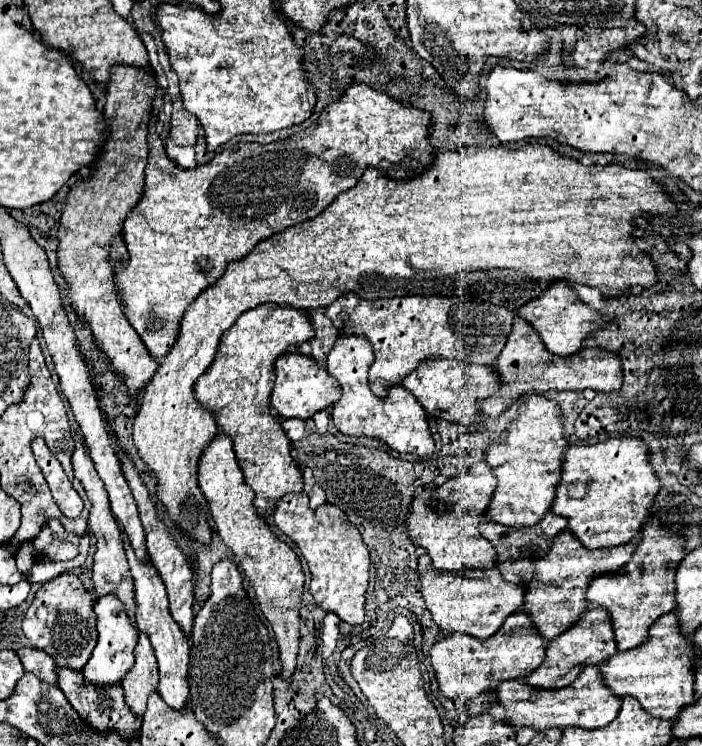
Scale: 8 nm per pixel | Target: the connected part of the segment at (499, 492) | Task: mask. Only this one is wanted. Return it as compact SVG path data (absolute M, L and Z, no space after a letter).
M528 396L520 406L518 420L512 420L500 440L492 442L484 452L486 464L498 478L492 500L484 512L486 520L504 526L530 526L542 520L550 510L550 500L554 500L558 468L566 446L568 440L564 438L560 406L542 396Z

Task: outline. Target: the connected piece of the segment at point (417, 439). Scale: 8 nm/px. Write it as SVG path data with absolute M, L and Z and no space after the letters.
M338 334L328 360L326 370L332 378L338 380L338 386L342 390L342 396L336 404L332 404L330 414L334 426L352 436L372 436L380 438L388 446L392 446L398 452L412 452L416 456L428 456L434 452L434 440L428 430L426 412L418 404L418 400L408 392L404 386L394 386L388 390L386 398L378 398L370 390L368 382L368 370L374 362L372 344L366 336L356 334Z

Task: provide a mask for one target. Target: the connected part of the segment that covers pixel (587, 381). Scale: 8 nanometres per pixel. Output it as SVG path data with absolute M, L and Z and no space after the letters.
M580 350L560 360L564 360L564 368L560 370L564 390L592 388L596 392L612 392L622 386L622 364L618 364L618 358L608 350Z

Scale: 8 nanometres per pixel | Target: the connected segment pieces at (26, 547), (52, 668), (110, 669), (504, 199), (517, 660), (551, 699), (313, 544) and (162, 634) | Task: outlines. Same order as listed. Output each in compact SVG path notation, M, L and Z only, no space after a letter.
M30 542L22 544L20 550L16 552L16 566L18 566L18 570L22 574L28 574L30 566L34 564L34 560L36 560L36 556L34 556L34 544L30 544Z
M24 646L24 648L18 648L16 654L20 656L26 672L34 672L46 684L52 684L52 686L58 684L56 664L54 664L54 660L50 656L46 656L46 652L38 652L36 648Z
M102 596L96 600L94 604L94 612L98 616L98 644L88 660L88 664L82 668L84 674L84 682L98 686L98 688L106 688L106 686L116 686L122 682L122 678L128 674L128 670L132 668L134 662L134 646L136 646L136 638L138 638L138 630L130 624L126 612L122 612L122 606L118 604L116 596Z
M526 144L524 148L516 148L510 150L506 146L498 146L498 148L460 148L460 150L446 150L446 152L436 152L432 164L428 166L426 172L422 172L416 178L410 180L394 180L388 178L384 174L380 174L376 168L366 168L362 178L358 180L358 184L346 192L342 192L322 214L318 214L312 220L300 222L292 228L286 228L284 232L278 232L276 236L270 236L262 242L258 242L254 246L252 252L248 252L246 256L242 256L240 260L232 260L226 266L226 272L222 274L222 278L218 282L214 282L212 286L208 286L194 304L188 306L188 310L184 312L182 324L180 324L180 332L178 338L172 346L172 350L162 358L160 368L156 370L156 376L148 382L138 414L134 418L134 444L138 450L138 456L142 458L142 462L152 470L154 478L156 478L156 498L162 502L162 506L166 508L166 516L168 520L182 532L186 534L190 540L196 540L204 546L212 544L212 534L214 534L214 526L210 520L210 510L208 510L208 502L198 486L198 464L200 464L200 456L206 450L206 446L210 444L210 440L214 440L218 428L214 422L214 416L200 408L200 404L194 400L194 392L192 386L196 382L196 378L212 364L220 336L236 322L236 318L262 304L262 302L276 302L280 306L292 306L292 308L302 308L302 310L316 310L316 308L326 308L330 306L340 294L346 292L356 292L358 296L366 298L366 300L378 300L378 298L394 298L394 296L406 296L406 294L440 294L440 296L470 296L470 298L478 298L484 302L494 302L494 304L526 304L526 300L532 300L534 296L538 296L540 288L546 288L546 284L550 284L552 280L568 280L572 284L586 284L592 288L602 290L604 296L620 296L626 288L632 286L642 286L648 288L652 284L656 284L656 266L650 260L650 256L642 250L638 250L636 244L632 244L632 236L630 230L634 226L634 218L640 216L642 212L652 212L652 214L676 214L678 208L674 206L674 202L664 196L662 188L652 182L652 176L648 176L644 170L632 170L626 166L618 166L618 164L608 164L608 166L584 166L582 162L576 162L572 158L560 156L556 154L550 146L544 144Z
M516 612L514 616L508 616L502 628L486 638L474 638L466 634L450 634L438 640L430 648L430 662L436 672L438 690L446 698L476 698L482 692L494 690L504 680L516 680L530 674L534 668L538 668L544 660L544 640L534 632L534 624L522 616L522 612Z
M600 680L588 684L584 688L566 686L562 690L538 690L538 688L520 688L516 690L516 700L506 700L506 722L512 728L530 726L534 730L548 730L548 728L566 728L566 726L580 726L580 728L602 728L608 726L620 708L620 698L616 698Z
M286 494L274 512L274 524L298 546L312 572L310 592L324 612L334 612L342 622L364 622L364 594L368 588L368 548L348 516L332 506L310 510L306 494Z
M124 536L124 546L126 546L126 556L130 562L130 572L134 578L134 588L136 588L136 618L138 618L138 630L148 634L156 660L158 660L158 668L160 668L160 686L158 692L162 696L162 700L172 708L172 710L182 710L188 706L188 680L186 680L186 672L188 672L188 656L190 656L190 644L186 640L186 636L180 632L178 624L174 622L174 618L168 612L168 596L162 584L162 578L158 576L158 572L154 570L152 564L142 564L136 560L134 550L130 550L130 542Z

